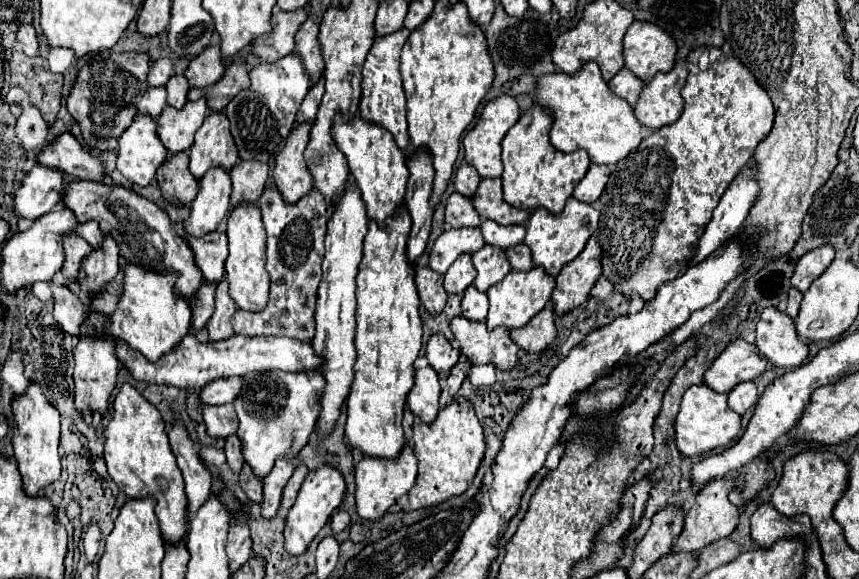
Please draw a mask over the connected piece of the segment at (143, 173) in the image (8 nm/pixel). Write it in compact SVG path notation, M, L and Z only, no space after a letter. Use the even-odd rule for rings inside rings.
M135 117L119 139L117 169L135 185L149 185L167 159L167 149L157 137L157 123L151 117Z

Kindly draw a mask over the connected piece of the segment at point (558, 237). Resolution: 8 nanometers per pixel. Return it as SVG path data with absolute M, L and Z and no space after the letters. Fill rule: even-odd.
M571 197L565 203L565 209L559 215L549 215L547 209L533 211L527 223L527 237L525 237L525 245L531 249L533 265L543 267L551 277L559 275L559 271L585 249L585 243L597 229L597 223L599 223L597 207L581 203L575 197Z

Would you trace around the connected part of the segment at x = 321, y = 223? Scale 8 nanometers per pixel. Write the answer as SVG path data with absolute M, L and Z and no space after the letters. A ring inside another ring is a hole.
M271 187L271 189L263 191L263 195L257 201L257 207L261 211L263 225L267 231L267 271L271 275L271 295L269 295L269 305L259 313L237 309L237 313L233 317L233 329L237 335L247 335L247 337L281 335L281 337L291 337L297 341L309 341L315 333L313 313L315 313L315 301L317 301L317 287L321 281L323 239L325 239L325 231L327 231L325 197L321 197L321 193L317 193L317 189L313 189L301 201L297 201L295 205L289 205L281 199L279 191L275 187Z

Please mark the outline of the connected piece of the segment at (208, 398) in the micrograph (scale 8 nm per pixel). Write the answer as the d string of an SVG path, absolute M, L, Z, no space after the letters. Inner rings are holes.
M225 377L225 379L217 379L217 381L209 381L209 385L205 385L205 389L199 389L199 399L205 405L223 405L223 403L231 403L233 397L237 397L237 393L241 391L243 379L241 377Z

